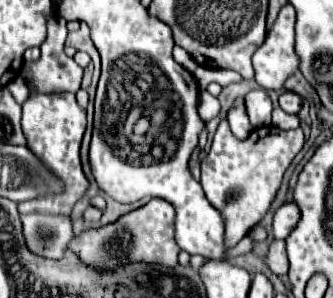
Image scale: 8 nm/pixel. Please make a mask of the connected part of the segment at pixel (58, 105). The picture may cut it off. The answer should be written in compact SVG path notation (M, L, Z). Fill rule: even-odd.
M30 92L30 98L22 104L22 130L28 140L28 148L52 170L58 174L58 178L64 180L64 194L60 196L50 196L50 198L36 198L30 202L18 204L20 214L28 214L30 210L38 210L44 214L62 214L70 216L72 206L76 204L78 198L84 196L88 190L88 180L82 172L80 164L80 142L86 130L86 112L76 104L74 94L56 94L56 96L46 96L46 94L36 94Z

